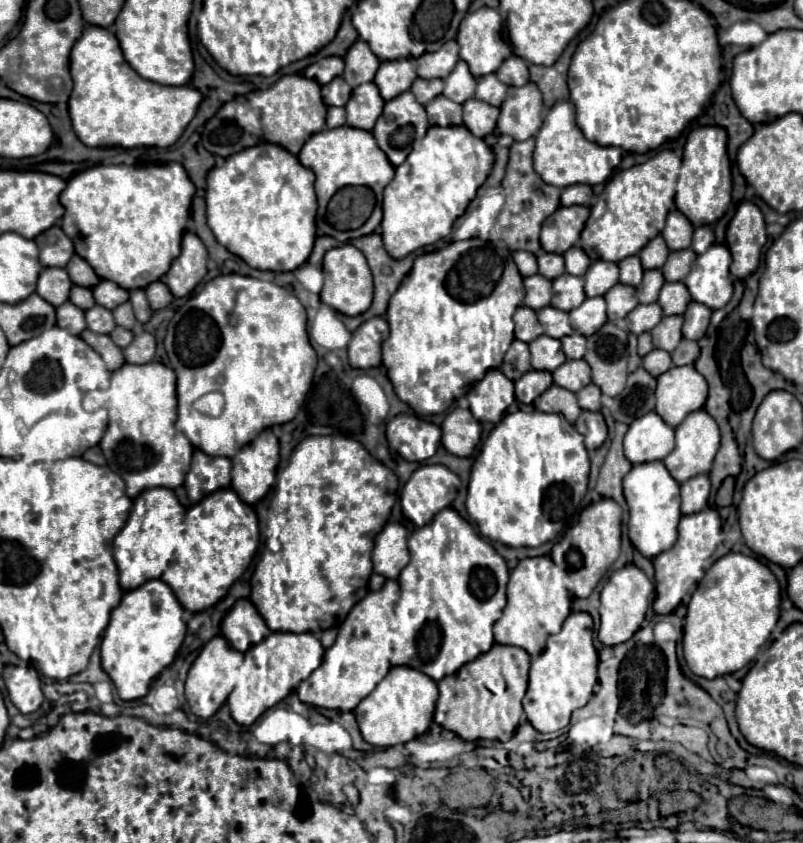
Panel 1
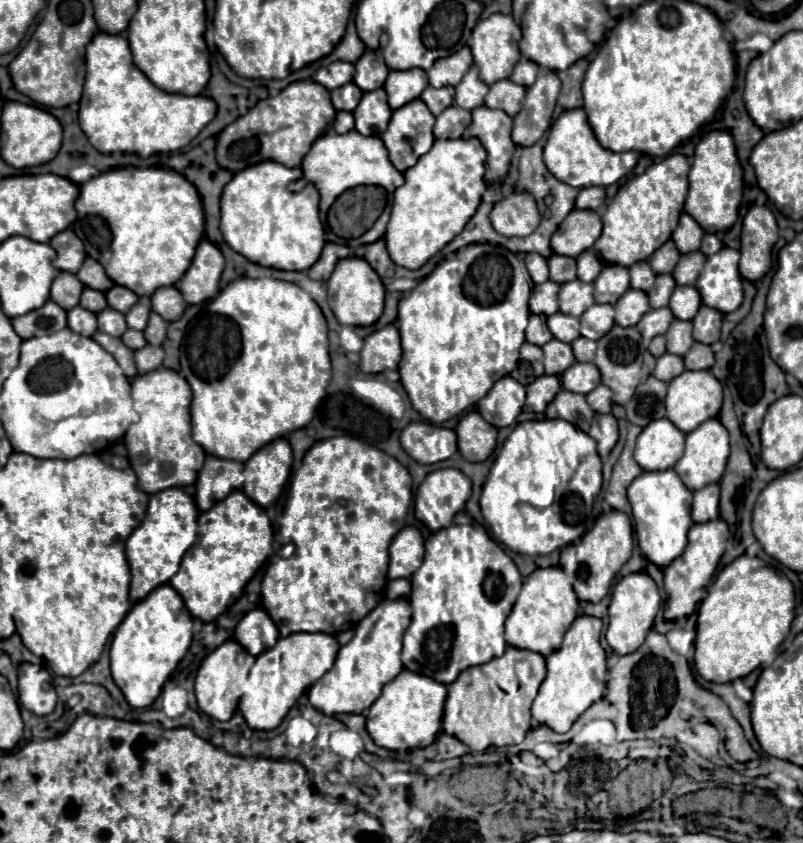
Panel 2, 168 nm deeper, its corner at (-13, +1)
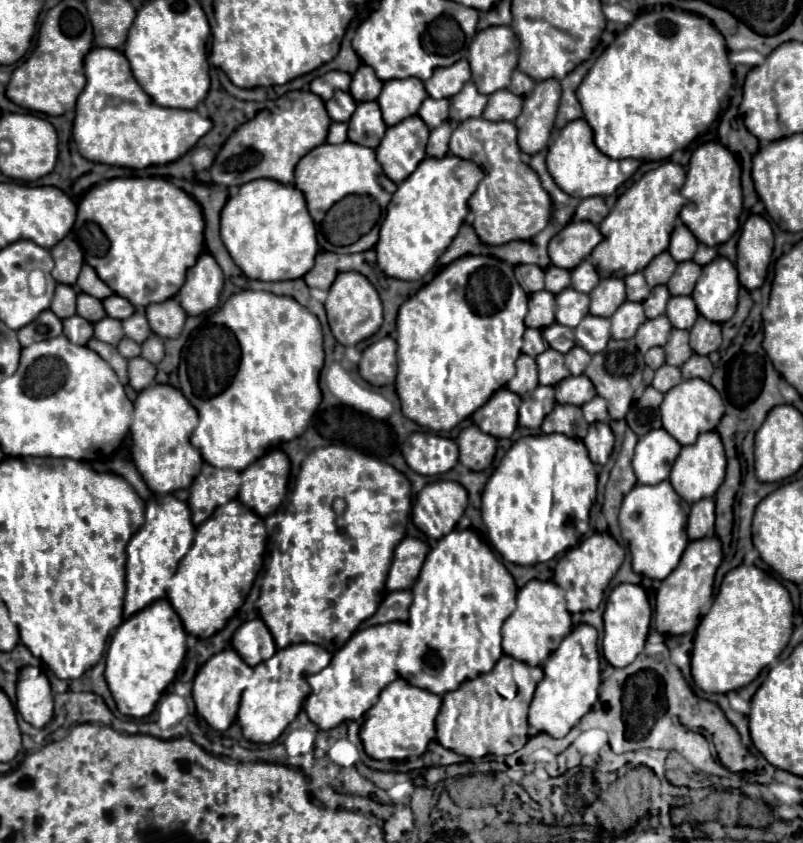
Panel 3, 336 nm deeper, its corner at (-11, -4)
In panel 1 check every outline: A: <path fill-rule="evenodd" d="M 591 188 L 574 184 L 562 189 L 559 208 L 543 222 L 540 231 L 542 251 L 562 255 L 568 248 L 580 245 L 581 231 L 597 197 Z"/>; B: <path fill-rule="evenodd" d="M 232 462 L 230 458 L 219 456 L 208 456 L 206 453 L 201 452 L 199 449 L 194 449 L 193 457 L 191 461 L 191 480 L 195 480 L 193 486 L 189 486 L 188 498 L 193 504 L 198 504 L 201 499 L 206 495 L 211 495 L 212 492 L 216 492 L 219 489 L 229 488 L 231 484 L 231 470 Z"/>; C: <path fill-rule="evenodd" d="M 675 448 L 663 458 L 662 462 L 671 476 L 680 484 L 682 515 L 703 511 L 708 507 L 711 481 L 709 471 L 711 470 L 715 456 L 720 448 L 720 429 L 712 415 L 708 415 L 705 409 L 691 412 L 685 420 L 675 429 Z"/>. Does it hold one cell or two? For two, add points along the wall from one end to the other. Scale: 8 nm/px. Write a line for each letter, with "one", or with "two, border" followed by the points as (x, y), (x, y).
A: two, border (560, 205), (581, 204), (589, 207)
B: one
C: two, border (707, 475), (704, 472), (693, 475), (680, 484)

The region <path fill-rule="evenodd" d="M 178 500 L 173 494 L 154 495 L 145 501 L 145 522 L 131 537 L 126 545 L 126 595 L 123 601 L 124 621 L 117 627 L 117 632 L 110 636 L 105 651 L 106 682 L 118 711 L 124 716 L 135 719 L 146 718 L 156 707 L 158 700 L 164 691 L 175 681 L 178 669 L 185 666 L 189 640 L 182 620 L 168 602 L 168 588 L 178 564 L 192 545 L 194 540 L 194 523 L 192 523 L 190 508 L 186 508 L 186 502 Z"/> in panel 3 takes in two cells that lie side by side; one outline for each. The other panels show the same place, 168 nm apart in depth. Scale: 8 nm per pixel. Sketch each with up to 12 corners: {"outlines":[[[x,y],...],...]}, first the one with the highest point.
{"outlines":[[[173,494],[126,545],[125,619],[168,598],[196,532]],[[168,599],[122,621],[104,676],[120,713],[153,712],[189,637]]]}

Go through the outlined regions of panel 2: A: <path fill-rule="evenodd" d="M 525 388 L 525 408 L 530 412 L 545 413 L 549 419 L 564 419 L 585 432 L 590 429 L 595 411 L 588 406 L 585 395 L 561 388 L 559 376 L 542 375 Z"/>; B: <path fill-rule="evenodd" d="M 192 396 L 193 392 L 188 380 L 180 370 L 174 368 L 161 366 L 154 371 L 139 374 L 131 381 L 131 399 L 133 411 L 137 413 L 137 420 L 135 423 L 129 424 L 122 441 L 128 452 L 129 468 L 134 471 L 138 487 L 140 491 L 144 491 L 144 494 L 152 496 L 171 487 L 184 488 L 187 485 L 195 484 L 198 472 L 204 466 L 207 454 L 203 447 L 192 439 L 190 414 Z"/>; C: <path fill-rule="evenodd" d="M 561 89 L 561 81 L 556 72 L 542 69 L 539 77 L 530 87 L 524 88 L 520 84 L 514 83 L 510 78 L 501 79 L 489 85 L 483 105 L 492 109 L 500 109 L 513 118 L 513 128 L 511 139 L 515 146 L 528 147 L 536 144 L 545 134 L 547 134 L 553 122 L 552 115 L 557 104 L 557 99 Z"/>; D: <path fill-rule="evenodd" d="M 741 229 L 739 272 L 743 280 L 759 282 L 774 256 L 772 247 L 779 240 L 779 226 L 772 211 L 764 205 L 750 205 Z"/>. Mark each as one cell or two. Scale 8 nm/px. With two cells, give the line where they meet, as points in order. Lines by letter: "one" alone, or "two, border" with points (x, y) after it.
A: two, border (561, 388), (546, 406), (545, 412)
B: one
C: two, border (526, 88), (520, 103), (520, 110), (512, 117)
D: one

